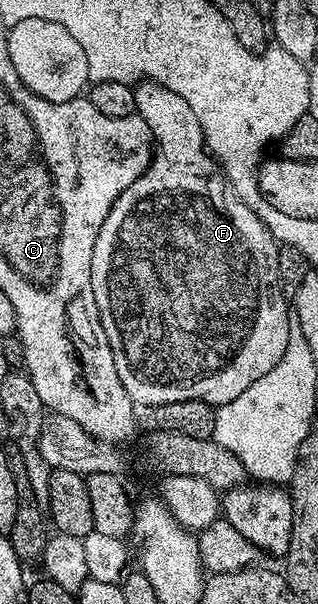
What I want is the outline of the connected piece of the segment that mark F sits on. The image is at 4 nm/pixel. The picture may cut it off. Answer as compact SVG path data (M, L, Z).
M146 78L140 79L134 85L134 90L136 113L149 126L155 145L151 165L143 171L141 178L137 178L137 182L133 182L133 186L129 186L129 190L119 195L117 202L113 202L101 226L101 234L97 236L97 242L93 246L93 298L97 302L105 338L109 338L109 350L113 350L117 376L121 378L121 384L125 386L136 405L142 406L146 400L155 404L204 400L209 405L220 406L231 402L238 394L239 388L244 388L258 372L266 372L265 366L277 366L277 362L281 362L281 354L285 354L285 346L289 346L289 330L293 316L289 311L288 297L279 283L279 244L265 226L265 222L261 222L261 218L257 218L257 214L249 210L249 206L245 206L241 198L237 198L233 186L227 183L223 169L203 143L201 122L197 122L197 114L193 114L189 102L185 102L185 98L178 94L173 94L173 90L169 90L165 85Z

